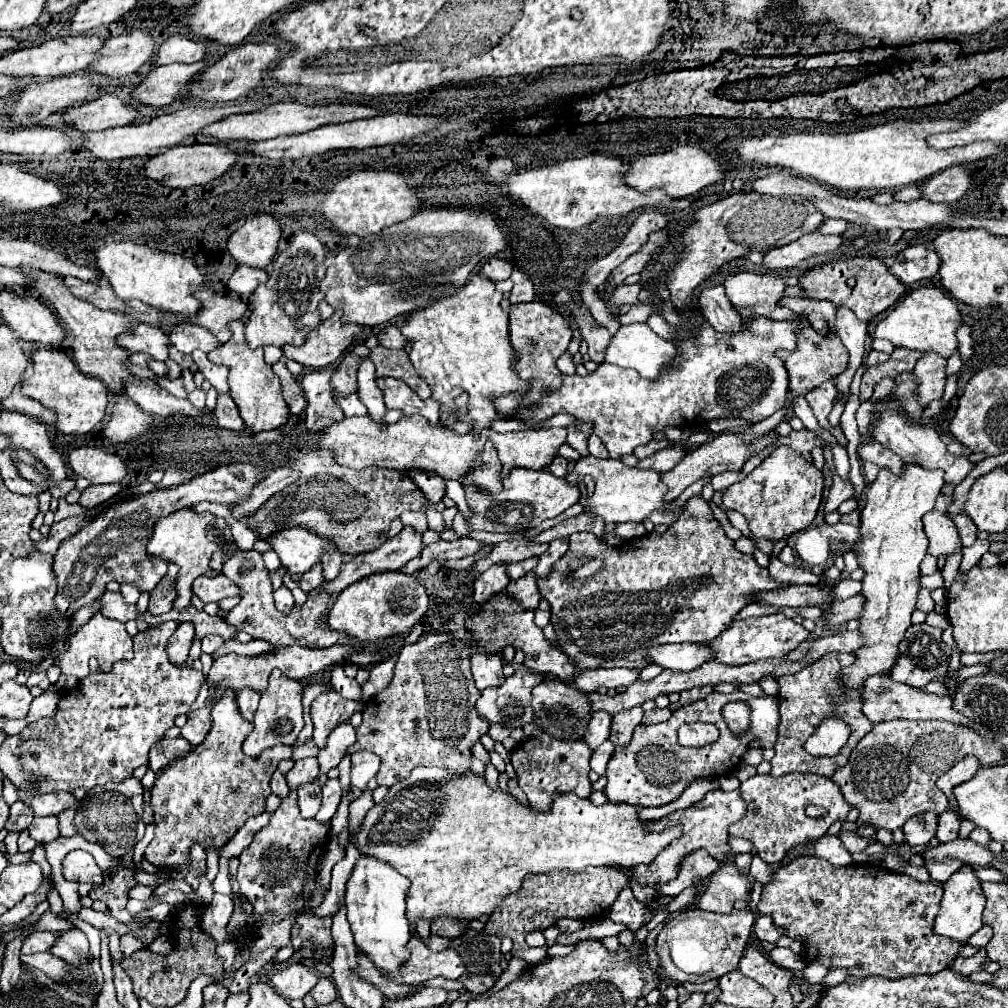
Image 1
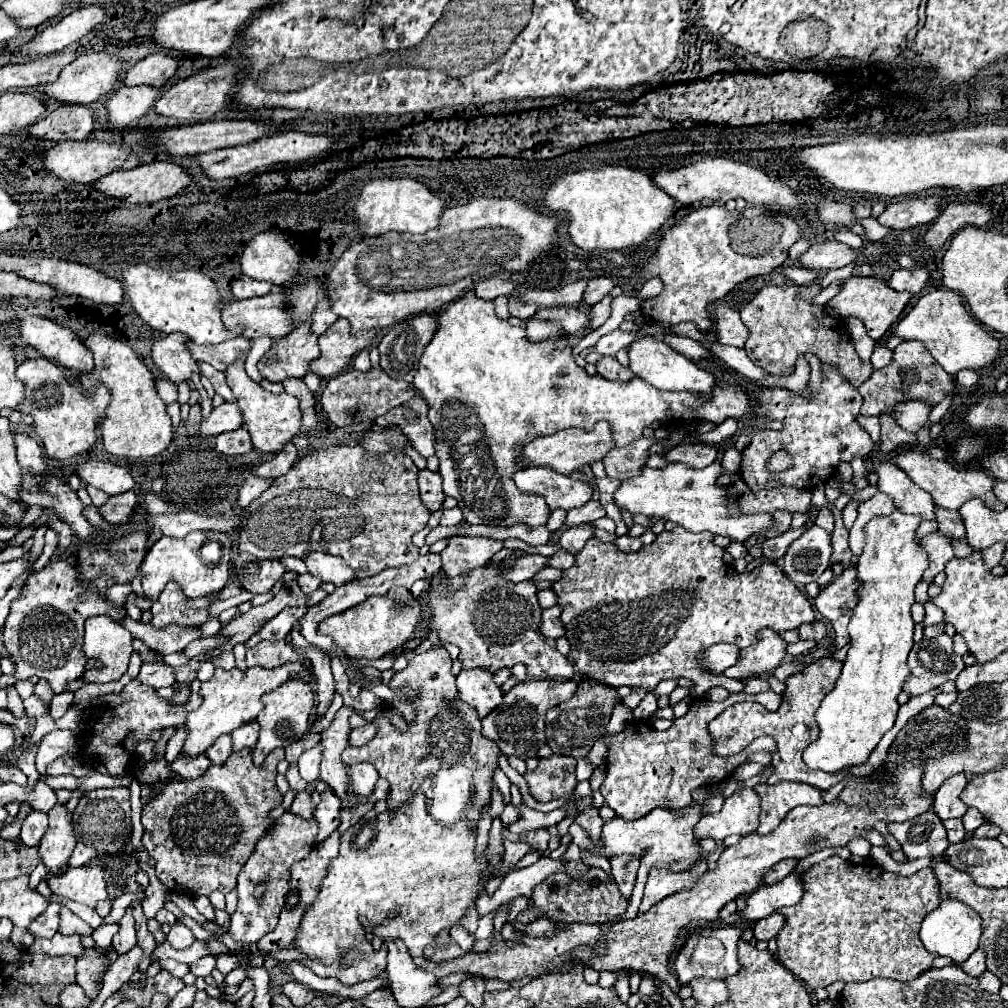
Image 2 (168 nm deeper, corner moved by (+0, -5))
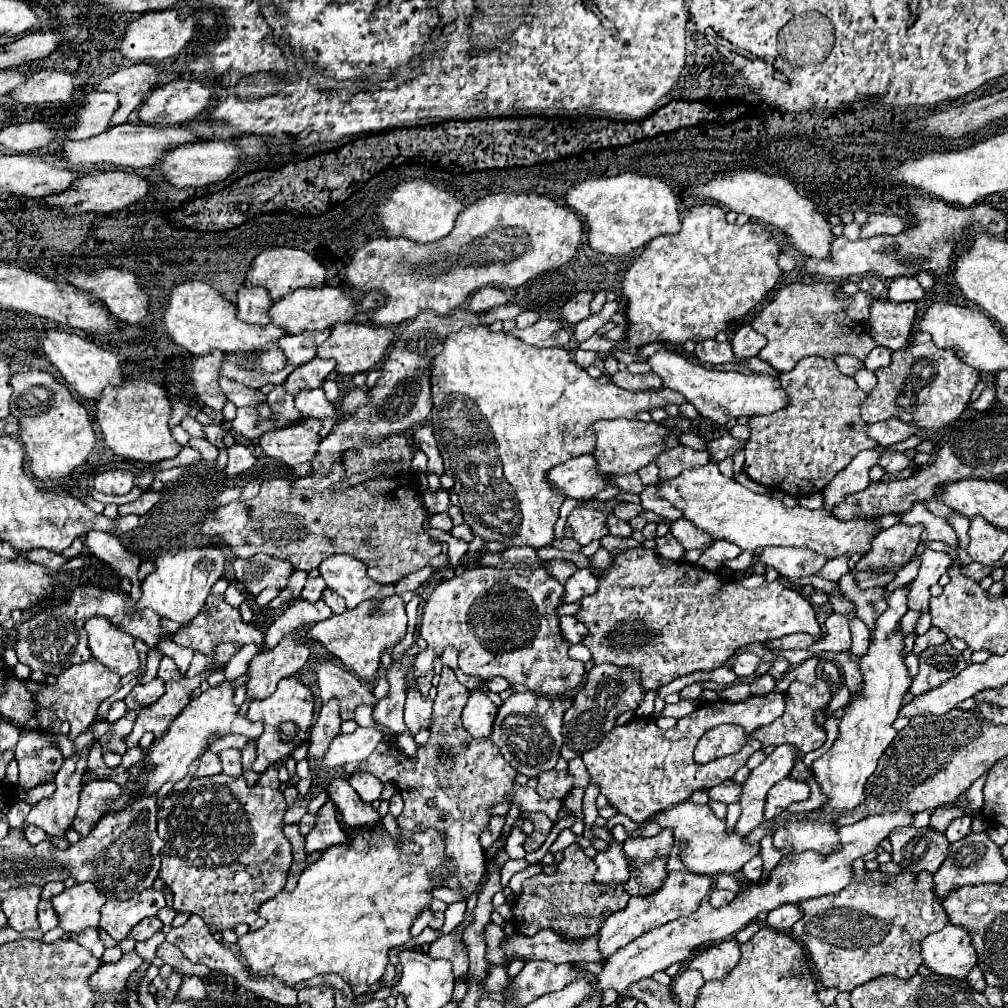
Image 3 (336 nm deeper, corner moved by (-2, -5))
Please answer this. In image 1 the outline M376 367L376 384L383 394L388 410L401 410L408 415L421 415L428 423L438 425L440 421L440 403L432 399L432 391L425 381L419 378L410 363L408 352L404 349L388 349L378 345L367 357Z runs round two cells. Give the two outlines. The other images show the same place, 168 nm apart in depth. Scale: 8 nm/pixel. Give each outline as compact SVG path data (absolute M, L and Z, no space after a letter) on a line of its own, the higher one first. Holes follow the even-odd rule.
M378 345L370 351L367 357L376 367L376 378L396 377L405 381L406 386L413 389L423 400L432 398L432 391L425 381L419 378L415 368L410 363L408 352L404 349L388 349Z
M378 377L376 384L388 410L401 410L406 416L421 415L428 423L439 424L440 403L436 399L421 399L413 389L406 386L405 381L396 377Z

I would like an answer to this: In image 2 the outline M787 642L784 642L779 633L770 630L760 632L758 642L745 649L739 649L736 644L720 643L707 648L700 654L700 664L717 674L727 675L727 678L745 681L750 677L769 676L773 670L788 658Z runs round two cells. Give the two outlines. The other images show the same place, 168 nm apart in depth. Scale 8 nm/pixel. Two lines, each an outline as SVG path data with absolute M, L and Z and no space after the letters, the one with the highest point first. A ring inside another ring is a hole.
M770 630L760 632L758 642L742 649L739 661L727 668L724 675L734 680L745 681L750 677L769 676L788 658L787 642L779 633Z
M720 643L707 648L700 654L700 664L705 668L724 674L729 667L733 667L739 661L742 649L739 649L736 644Z

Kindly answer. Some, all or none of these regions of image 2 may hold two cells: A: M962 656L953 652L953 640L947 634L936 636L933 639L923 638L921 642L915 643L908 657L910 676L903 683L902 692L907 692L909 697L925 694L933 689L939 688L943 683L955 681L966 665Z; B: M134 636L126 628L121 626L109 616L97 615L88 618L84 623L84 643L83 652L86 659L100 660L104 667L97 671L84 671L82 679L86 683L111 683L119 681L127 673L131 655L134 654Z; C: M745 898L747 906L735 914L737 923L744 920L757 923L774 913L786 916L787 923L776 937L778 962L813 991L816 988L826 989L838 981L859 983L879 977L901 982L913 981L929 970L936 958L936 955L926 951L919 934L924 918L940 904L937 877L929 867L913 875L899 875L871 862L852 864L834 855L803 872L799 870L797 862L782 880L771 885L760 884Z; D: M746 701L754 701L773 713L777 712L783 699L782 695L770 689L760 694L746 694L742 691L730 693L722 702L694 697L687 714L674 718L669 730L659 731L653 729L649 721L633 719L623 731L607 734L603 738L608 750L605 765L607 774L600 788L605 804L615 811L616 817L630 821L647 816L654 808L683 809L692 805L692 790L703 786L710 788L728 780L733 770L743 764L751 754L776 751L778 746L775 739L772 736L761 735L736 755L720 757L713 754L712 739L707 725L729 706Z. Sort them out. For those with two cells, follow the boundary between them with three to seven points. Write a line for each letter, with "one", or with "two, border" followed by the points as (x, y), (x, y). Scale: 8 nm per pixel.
A: one
B: one
C: two, border (803, 872), (804, 892), (802, 897), (793, 905), (781, 907), (776, 912)
D: one

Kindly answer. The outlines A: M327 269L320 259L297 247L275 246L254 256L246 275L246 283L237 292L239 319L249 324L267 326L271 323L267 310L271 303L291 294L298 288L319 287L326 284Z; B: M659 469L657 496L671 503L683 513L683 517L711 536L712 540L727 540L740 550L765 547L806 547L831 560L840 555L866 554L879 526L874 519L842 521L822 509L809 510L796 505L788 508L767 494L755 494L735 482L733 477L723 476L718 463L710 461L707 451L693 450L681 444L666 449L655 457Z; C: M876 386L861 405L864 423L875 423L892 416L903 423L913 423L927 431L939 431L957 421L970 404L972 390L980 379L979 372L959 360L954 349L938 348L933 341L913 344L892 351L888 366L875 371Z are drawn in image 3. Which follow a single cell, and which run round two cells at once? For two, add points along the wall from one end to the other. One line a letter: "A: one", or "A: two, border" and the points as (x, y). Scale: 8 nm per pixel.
A: two, border (246, 283), (262, 286), (274, 300)
B: two, border (710, 461), (680, 471), (659, 483)
C: one

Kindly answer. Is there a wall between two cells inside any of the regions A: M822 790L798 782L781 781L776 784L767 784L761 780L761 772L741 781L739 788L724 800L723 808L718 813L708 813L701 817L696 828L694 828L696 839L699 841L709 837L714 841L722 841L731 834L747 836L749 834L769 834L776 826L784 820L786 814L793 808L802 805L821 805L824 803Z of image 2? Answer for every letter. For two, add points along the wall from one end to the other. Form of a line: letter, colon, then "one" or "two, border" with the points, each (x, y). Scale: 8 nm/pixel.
A: two, border (764, 783), (755, 790), (760, 800), (759, 823), (756, 827), (756, 832)

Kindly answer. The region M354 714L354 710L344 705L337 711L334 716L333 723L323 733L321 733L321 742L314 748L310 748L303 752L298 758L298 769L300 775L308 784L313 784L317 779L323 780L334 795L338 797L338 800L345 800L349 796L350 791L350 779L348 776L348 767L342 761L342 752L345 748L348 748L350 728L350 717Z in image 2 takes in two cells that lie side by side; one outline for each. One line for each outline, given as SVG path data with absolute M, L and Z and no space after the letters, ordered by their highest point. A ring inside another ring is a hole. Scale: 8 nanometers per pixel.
M344 705L337 711L333 723L321 733L322 761L320 765L320 780L323 780L338 800L349 796L350 779L348 767L342 761L342 752L348 748L350 717L354 710Z
M319 743L314 748L303 752L303 755L298 758L297 763L300 775L308 784L313 784L317 779L320 779L322 755L322 747Z

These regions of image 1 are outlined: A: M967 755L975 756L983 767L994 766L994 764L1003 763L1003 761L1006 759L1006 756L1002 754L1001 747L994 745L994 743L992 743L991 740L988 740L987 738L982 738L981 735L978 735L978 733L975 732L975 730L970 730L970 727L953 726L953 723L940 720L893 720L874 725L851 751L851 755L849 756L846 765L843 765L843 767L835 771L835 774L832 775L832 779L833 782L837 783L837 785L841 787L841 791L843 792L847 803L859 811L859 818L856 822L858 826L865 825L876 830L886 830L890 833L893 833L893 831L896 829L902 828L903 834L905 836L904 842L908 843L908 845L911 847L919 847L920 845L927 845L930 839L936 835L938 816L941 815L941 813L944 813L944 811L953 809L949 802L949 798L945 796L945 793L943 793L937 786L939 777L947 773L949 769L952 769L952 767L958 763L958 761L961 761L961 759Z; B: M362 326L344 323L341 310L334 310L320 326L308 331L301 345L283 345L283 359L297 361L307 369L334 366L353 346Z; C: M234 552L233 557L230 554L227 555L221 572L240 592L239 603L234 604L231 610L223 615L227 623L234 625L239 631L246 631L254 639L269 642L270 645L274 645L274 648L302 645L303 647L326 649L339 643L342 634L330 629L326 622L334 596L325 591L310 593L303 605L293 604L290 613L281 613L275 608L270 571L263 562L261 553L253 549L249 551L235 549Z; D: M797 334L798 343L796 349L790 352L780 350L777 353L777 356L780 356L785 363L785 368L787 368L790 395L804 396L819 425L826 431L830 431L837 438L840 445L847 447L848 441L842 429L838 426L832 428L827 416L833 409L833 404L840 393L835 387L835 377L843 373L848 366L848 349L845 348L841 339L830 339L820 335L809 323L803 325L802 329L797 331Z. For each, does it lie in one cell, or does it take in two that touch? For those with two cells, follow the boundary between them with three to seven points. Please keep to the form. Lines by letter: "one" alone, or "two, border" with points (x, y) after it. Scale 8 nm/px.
A: two, border (937, 816), (928, 810), (914, 814), (902, 828)
B: one
C: one
D: two, border (834, 377), (831, 376), (825, 379), (804, 396)

